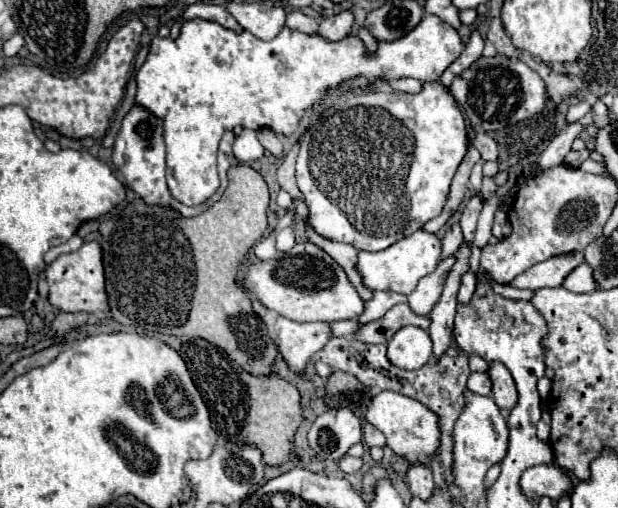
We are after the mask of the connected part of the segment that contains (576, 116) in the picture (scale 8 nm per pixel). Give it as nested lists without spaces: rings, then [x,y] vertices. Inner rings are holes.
[[[580,101],[576,105],[570,105],[568,113],[566,113],[566,123],[580,123],[584,121],[584,117],[590,113],[590,103],[588,101]]]

